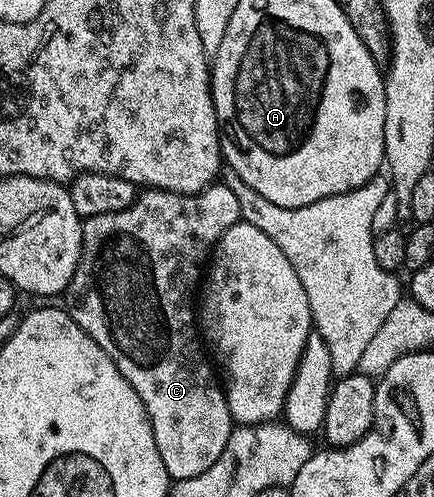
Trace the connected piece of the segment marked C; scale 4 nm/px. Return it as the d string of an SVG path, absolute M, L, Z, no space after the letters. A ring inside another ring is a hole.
M212 184L196 194L144 189L129 208L115 214L95 214L83 222L83 251L65 291L68 316L105 348L109 360L117 364L117 372L141 396L153 428L153 440L157 440L157 452L161 452L161 464L165 464L171 480L196 478L213 468L221 452L225 452L233 429L224 387L217 374L215 379L199 347L195 301L209 255L229 228L229 220L239 219L241 204L237 204L237 196L228 186L222 184ZM107 318L115 342L107 339Z

